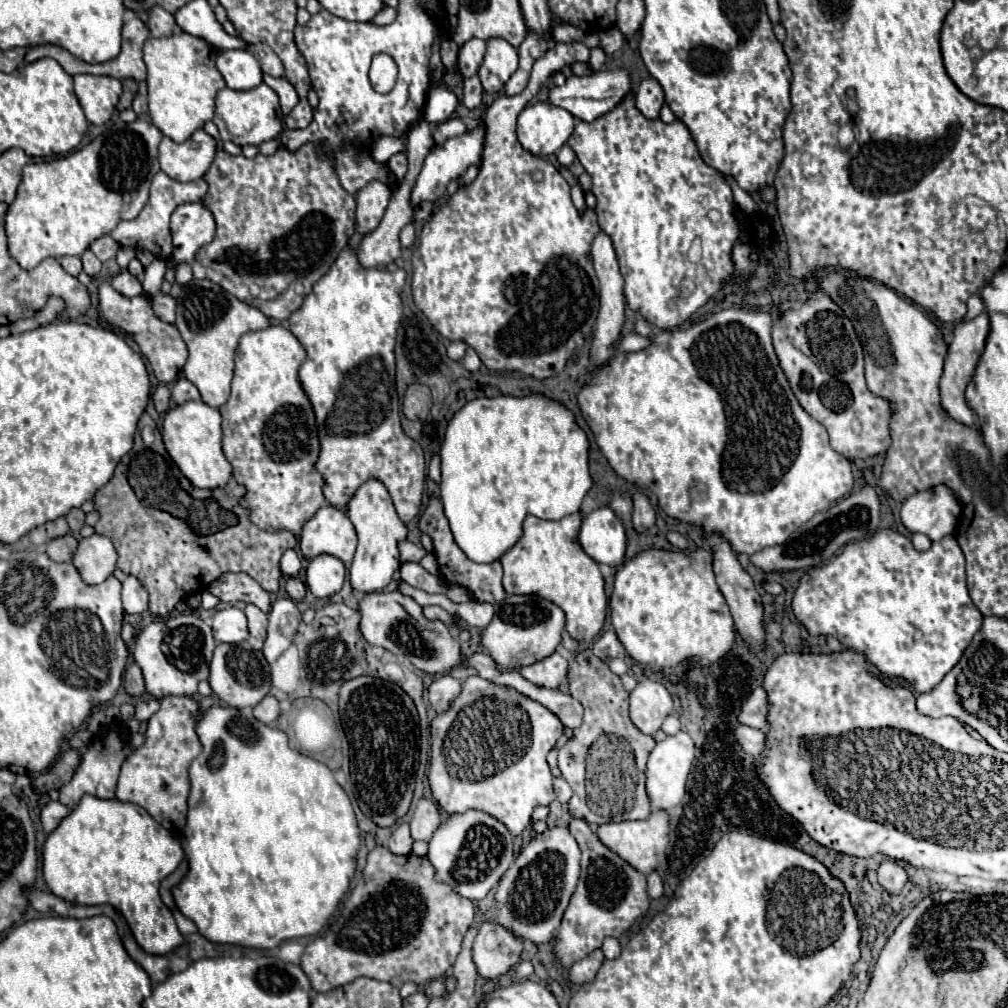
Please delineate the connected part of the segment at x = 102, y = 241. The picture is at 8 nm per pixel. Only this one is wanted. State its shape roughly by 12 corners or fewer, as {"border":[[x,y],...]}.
{"border":[[110,235],[90,245],[100,261],[116,257],[118,245]]}

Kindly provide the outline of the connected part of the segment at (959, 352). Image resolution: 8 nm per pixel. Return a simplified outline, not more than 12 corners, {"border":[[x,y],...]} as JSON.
{"border":[[986,313],[954,329],[940,377],[940,405],[962,425],[974,423],[964,401],[984,349]]}

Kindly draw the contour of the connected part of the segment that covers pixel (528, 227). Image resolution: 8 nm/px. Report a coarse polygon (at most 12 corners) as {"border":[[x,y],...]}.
{"border":[[496,97],[476,179],[420,231],[412,297],[488,371],[548,379],[598,315],[580,217]]}

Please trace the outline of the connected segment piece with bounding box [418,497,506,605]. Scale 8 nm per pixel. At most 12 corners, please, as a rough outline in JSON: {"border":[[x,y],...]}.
{"border":[[432,497],[418,523],[434,543],[444,581],[476,601],[504,599],[502,565],[472,563]]}

